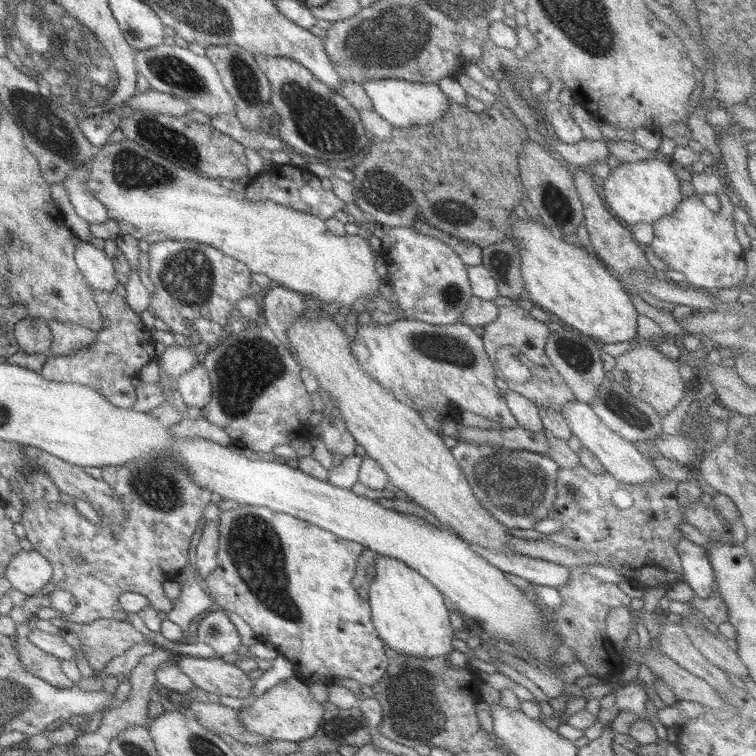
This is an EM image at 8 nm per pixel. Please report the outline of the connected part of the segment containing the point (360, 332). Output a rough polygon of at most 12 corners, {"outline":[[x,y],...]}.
{"outline":[[461,322],[355,324],[351,354],[401,404],[513,429]]}

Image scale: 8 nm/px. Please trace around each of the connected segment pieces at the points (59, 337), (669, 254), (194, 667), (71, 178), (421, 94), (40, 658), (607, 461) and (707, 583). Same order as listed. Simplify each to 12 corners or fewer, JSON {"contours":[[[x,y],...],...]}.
{"contours":[[[58,320],[47,321],[48,356],[74,353],[95,333]],[[700,194],[651,224],[659,261],[708,294],[738,287],[734,207]],[[215,657],[175,665],[207,694],[249,697],[247,670]],[[86,164],[61,186],[75,214],[88,224],[108,220],[106,208],[86,189]],[[365,79],[377,113],[392,127],[431,124],[447,113],[437,85]],[[17,624],[14,649],[22,668],[55,688],[73,682],[60,660],[31,644]],[[573,400],[560,408],[571,436],[625,485],[661,478],[645,454]],[[675,543],[681,577],[695,598],[714,596],[702,545]]]}

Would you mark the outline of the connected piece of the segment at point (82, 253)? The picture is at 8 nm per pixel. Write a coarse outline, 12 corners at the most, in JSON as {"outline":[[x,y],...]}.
{"outline":[[77,242],[74,261],[95,290],[117,286],[111,259]]}

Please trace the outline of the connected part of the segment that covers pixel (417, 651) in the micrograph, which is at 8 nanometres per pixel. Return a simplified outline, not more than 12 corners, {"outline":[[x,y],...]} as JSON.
{"outline":[[375,555],[367,602],[384,646],[415,659],[451,652],[441,593]]}

